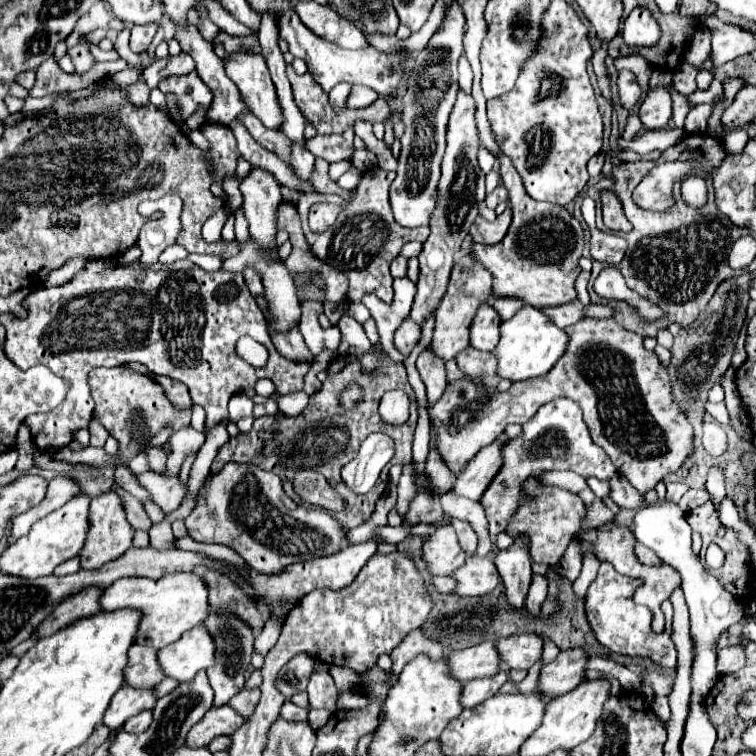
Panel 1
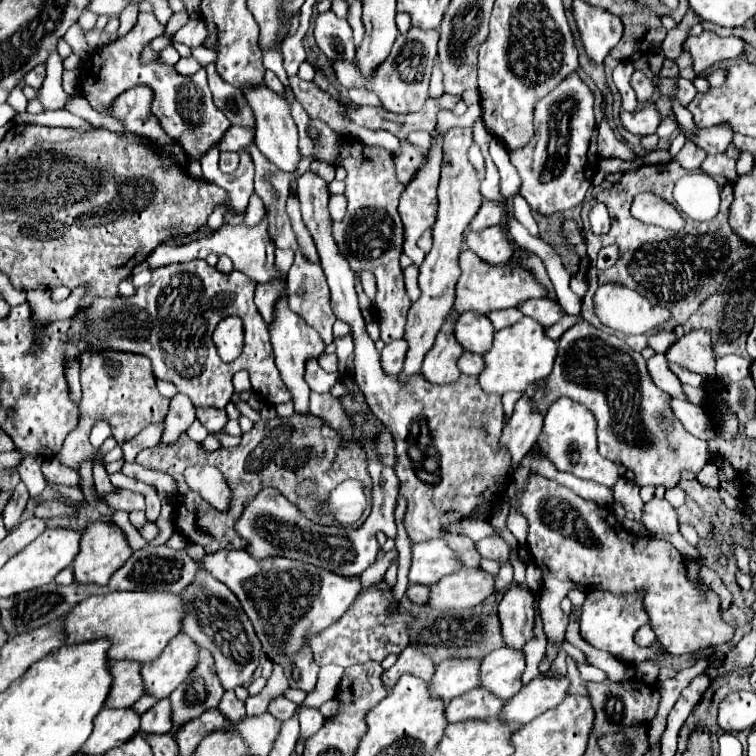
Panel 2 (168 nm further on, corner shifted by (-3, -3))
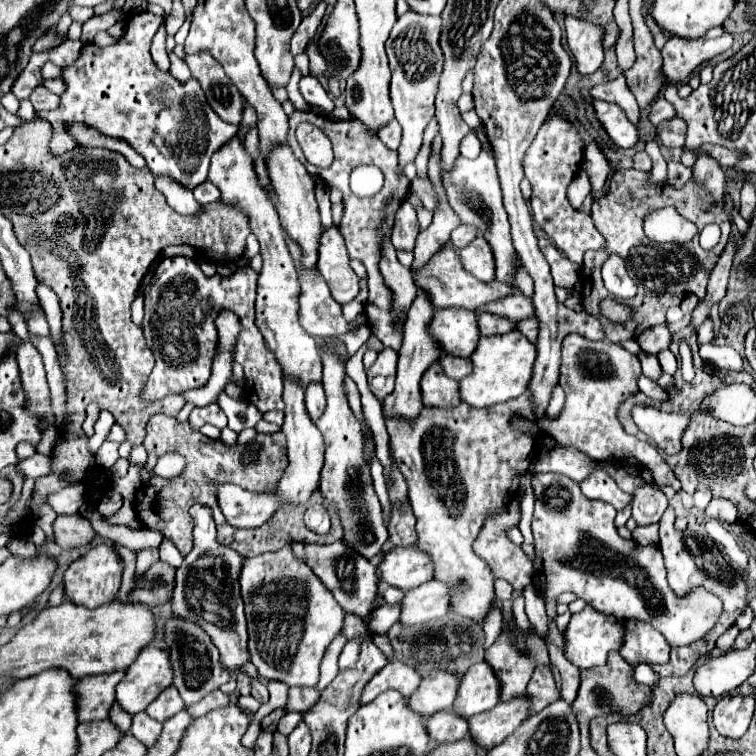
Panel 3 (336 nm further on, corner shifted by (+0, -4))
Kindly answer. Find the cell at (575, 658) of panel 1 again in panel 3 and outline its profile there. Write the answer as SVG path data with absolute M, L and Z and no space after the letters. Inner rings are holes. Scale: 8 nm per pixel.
M521 696L517 700L497 704L495 708L469 718L471 740L483 750L501 744L529 716L527 706L529 700Z

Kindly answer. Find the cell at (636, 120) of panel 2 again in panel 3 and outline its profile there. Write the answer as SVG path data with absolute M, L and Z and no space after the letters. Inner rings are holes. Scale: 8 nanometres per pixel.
M593 100L593 108L595 108L597 120L601 122L603 130L607 132L607 136L613 140L615 146L631 148L637 144L638 128L625 118L625 112L617 104Z

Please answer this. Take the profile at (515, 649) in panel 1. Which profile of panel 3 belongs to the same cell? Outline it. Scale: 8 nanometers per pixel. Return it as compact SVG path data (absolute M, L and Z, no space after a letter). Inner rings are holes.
M487 662L473 664L461 678L453 712L461 718L471 718L493 708L499 702L499 680Z

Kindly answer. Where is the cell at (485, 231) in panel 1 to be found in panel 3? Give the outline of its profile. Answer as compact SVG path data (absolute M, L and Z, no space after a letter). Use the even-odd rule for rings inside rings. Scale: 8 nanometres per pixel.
M475 238L467 248L459 252L459 260L471 276L475 276L481 282L495 280L495 260L489 244L483 238Z

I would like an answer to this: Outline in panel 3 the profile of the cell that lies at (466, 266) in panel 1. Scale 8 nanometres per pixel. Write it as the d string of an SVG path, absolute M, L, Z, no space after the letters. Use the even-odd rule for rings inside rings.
M437 362L423 374L421 392L423 406L427 408L453 408L459 402L457 382L447 378Z

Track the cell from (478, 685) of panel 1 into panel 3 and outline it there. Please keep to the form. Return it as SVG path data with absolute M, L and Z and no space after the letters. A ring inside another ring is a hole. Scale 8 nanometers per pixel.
M443 710L425 720L425 730L429 732L429 738L435 740L437 744L449 744L465 738L469 726L465 718L457 716L455 712Z

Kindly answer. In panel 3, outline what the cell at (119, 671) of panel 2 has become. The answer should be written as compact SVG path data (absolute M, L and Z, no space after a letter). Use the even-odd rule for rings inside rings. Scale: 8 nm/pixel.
M123 670L99 676L87 676L77 682L77 720L93 722L109 716L111 704L115 702L115 686L125 676Z

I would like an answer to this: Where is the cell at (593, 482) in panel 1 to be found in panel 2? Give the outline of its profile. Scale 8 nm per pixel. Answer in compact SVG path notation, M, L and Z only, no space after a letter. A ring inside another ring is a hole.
M620 477L616 481L616 485L612 487L612 499L616 503L622 503L624 509L630 509L634 515L636 515L636 521L640 519L640 513L642 513L642 501L636 499L636 483Z

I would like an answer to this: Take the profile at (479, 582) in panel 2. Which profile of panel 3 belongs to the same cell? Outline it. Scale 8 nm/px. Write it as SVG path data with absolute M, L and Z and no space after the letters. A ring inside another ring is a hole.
M429 580L413 590L409 590L401 604L399 622L405 626L425 624L429 620L443 618L449 614L449 592L447 584L439 580Z

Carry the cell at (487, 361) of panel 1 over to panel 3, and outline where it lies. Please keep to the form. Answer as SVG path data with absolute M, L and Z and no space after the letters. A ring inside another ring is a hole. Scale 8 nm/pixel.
M443 354L443 356L439 356L437 362L441 364L443 372L445 372L449 378L457 380L457 382L459 382L461 378L469 376L469 372L473 370L473 364L471 364L469 358L457 358L457 356L447 356L447 354Z

